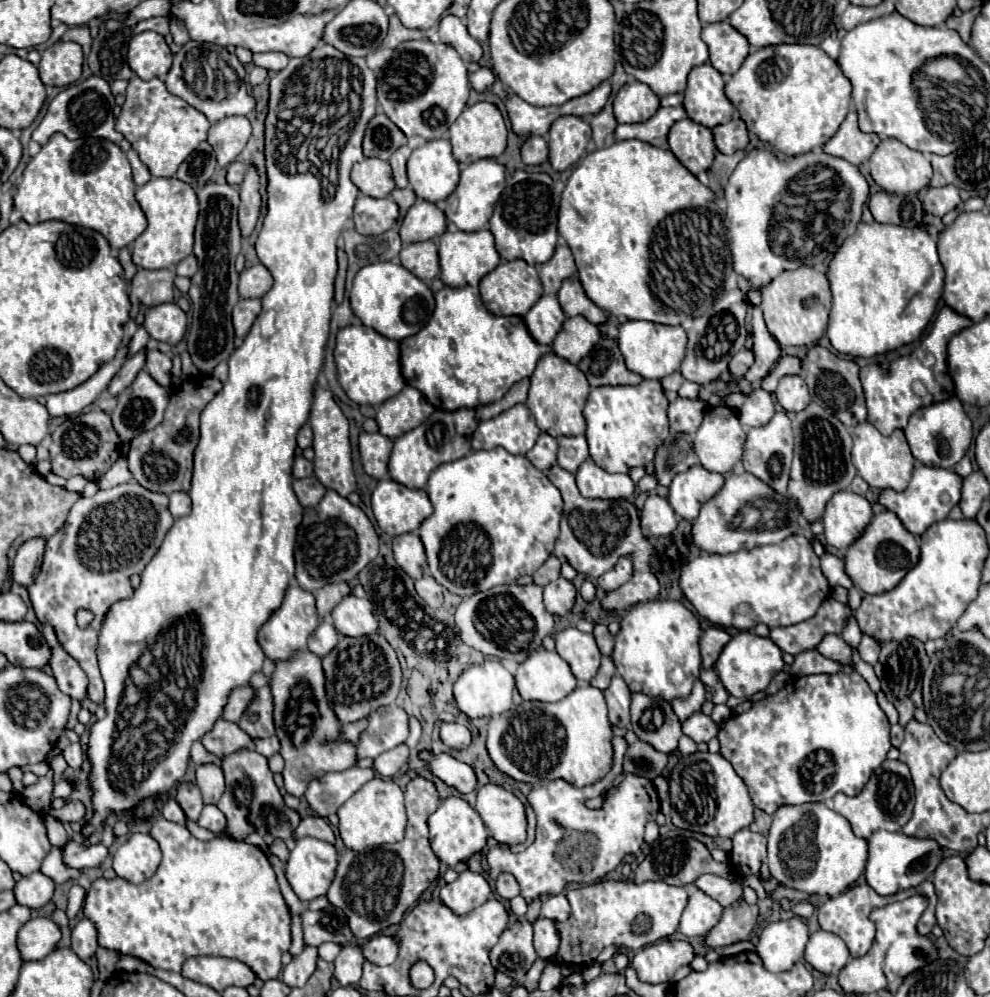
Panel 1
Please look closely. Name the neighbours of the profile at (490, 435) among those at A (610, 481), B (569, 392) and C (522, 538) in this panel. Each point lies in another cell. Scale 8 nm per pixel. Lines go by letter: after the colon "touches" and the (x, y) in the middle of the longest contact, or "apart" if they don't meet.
A: apart
B: touches (533, 416)
C: touches (500, 447)

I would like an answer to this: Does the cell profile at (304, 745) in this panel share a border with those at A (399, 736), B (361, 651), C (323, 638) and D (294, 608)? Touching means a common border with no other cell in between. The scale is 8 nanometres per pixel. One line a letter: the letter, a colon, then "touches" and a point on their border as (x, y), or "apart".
A: touches (355, 752)
B: touches (325, 693)
C: touches (313, 651)
D: touches (291, 655)

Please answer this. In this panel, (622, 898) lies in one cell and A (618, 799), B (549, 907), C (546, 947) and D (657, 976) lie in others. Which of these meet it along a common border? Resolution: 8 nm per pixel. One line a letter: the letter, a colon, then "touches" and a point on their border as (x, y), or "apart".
A: touches (583, 885)
B: touches (570, 910)
C: touches (560, 941)
D: touches (648, 944)

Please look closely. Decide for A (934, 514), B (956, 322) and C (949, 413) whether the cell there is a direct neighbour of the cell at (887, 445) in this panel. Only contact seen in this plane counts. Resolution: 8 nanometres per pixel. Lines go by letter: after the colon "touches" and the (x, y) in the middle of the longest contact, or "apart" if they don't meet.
A: touches (906, 486)
B: touches (879, 431)
C: touches (909, 446)

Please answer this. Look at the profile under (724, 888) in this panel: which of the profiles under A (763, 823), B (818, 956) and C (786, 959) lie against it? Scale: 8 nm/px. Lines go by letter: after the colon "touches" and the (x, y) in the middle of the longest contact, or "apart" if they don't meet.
A: apart
B: apart
C: apart

